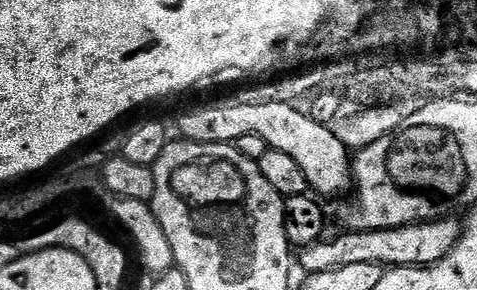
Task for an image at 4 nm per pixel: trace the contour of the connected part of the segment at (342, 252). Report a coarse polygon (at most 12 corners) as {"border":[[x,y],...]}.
{"border":[[455,216],[324,237],[307,274],[379,263],[431,266],[459,243]]}

